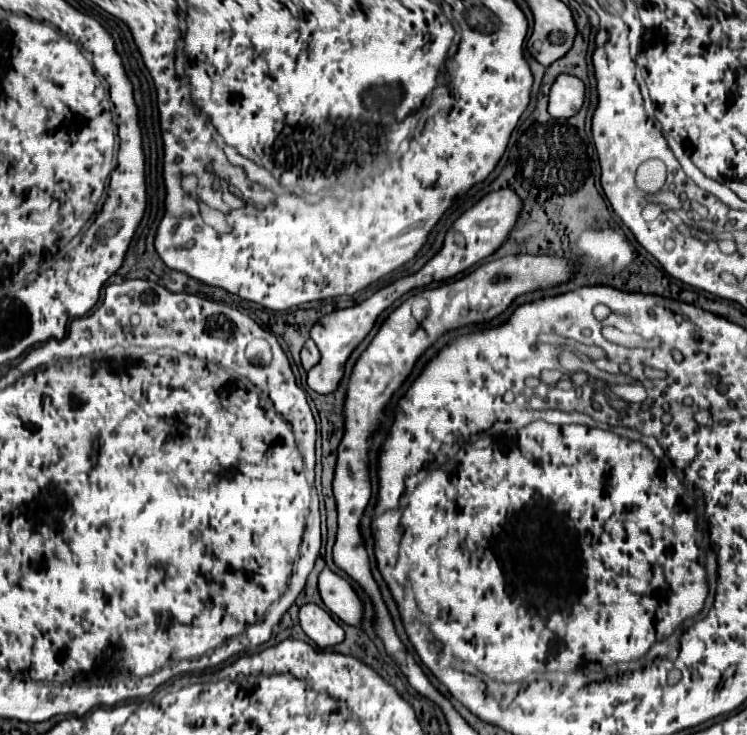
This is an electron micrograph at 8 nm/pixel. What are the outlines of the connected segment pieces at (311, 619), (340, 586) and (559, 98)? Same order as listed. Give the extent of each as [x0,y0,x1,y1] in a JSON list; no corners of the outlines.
[[300,603,344,649],[318,567,364,627],[548,75,586,119]]

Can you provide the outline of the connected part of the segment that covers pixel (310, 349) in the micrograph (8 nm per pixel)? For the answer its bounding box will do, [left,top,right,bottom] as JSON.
[302,339,320,371]

